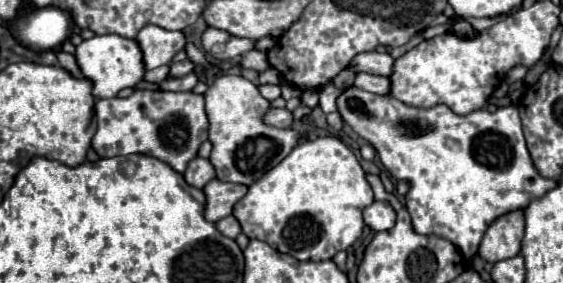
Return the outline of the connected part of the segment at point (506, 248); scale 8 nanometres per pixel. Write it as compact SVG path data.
M521 210L499 216L483 236L479 244L479 256L491 264L517 256L523 238L523 226L525 218Z

